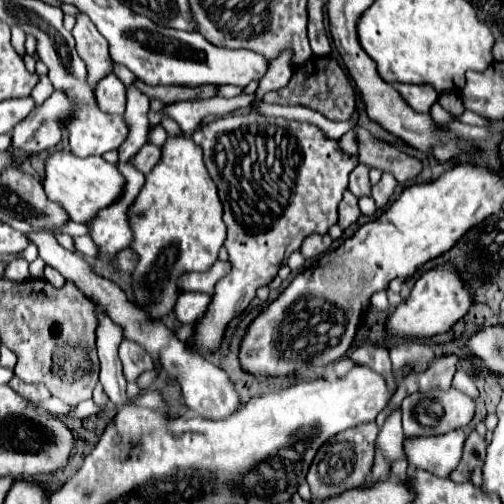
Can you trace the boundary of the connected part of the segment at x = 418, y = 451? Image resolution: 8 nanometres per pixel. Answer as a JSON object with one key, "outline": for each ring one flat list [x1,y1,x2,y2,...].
{"outline":[[463,429,437,435,435,439,405,439,409,467,421,467,437,477,449,477,459,465,465,439,467,435]]}

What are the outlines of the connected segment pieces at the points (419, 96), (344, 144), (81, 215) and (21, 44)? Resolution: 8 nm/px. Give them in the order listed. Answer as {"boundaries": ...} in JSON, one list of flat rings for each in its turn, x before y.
{"boundaries":[[[393,83,393,87,403,95,403,99,415,109,415,111,429,111,431,105,437,101,437,93,429,85,407,85,407,83]],[[347,131,347,135,343,135,337,143,339,143,341,151,347,151,349,155,357,153,357,141,355,141,355,133,353,131]],[[57,151,47,157,43,187,51,201,63,205,71,221,89,225,103,207,111,207,123,195,123,175,119,175,117,165,107,163,103,157,79,159,77,155]],[[20,27,11,28,11,44,19,55,24,56,25,52,26,34]]]}

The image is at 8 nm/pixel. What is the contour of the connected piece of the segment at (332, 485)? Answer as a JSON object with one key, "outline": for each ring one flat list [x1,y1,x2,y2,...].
{"outline":[[371,421,371,423,363,423,359,427,351,427,335,437,331,437,327,443,323,443,323,447,317,451,317,455,309,467,309,473,307,473,307,483,311,487,311,495,315,499,329,499,329,497,343,495,345,491,349,491,353,487,359,487,371,471,373,443,375,443,377,433,379,433,379,429]]}

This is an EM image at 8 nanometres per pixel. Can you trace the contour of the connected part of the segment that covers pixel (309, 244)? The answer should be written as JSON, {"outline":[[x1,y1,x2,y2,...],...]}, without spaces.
{"outline":[[329,233,327,235,309,235,301,243,301,253,305,259,315,259,321,253,325,253,331,247,331,243,333,243,333,239]]}

